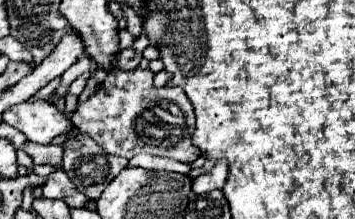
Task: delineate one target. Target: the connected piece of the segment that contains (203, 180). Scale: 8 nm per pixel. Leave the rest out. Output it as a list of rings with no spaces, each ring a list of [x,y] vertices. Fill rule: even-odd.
[[[219,160],[211,172],[201,174],[193,180],[193,192],[195,194],[205,194],[211,192],[215,188],[223,188],[225,180],[227,180],[227,170],[229,170],[229,162],[227,160]]]

